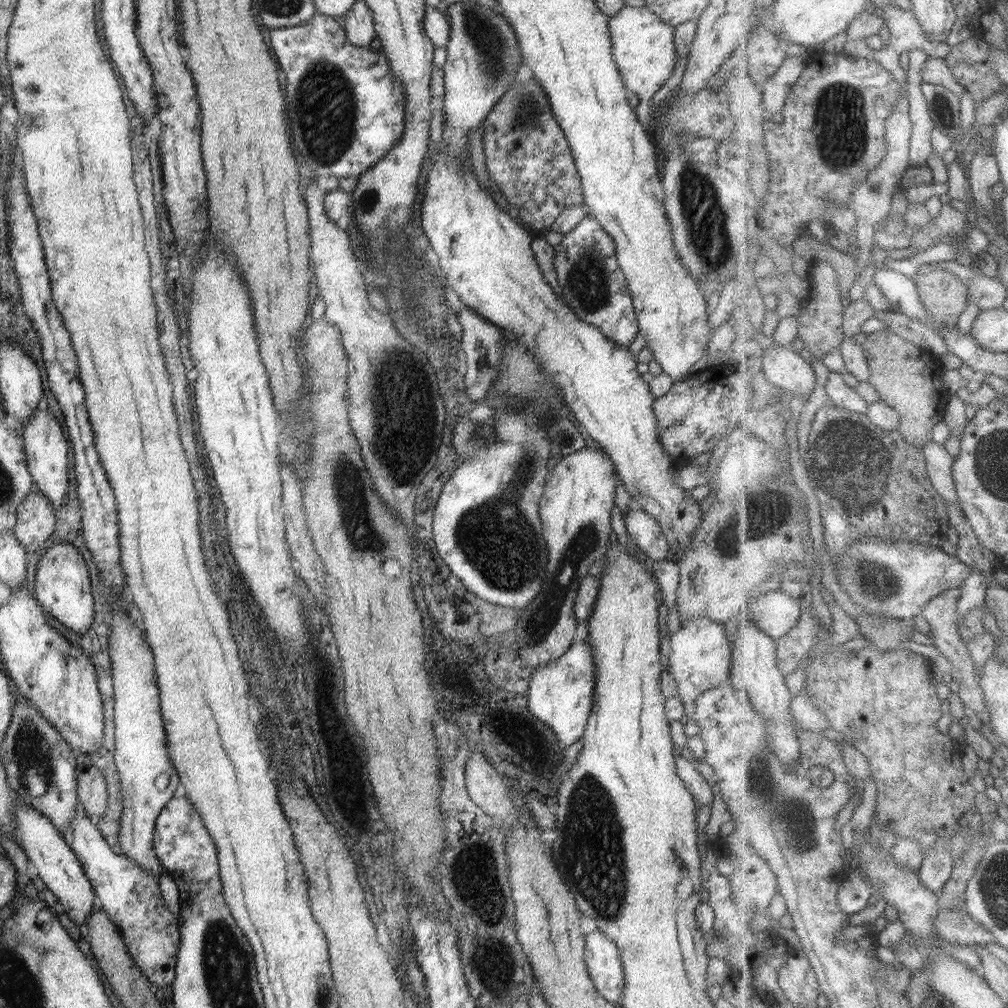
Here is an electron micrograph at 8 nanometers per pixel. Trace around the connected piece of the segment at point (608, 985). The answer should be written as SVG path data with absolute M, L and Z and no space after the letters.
M603 932L585 935L585 963L598 992L618 1006L623 995L624 971L616 944Z

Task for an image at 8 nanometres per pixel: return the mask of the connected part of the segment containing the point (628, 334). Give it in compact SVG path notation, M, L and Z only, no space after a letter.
M585 212L584 219L565 234L554 250L554 268L564 302L583 322L600 329L617 345L628 347L639 328L627 280L617 263L613 239L589 212Z

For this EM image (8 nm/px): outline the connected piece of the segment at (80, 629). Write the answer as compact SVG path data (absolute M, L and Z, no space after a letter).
M53 540L53 543L37 564L35 576L36 600L40 603L43 610L50 616L54 616L58 622L61 622L78 635L84 633L92 624L94 616L95 600L92 598L91 578L87 566L87 561L80 554L80 549L72 546L64 540Z

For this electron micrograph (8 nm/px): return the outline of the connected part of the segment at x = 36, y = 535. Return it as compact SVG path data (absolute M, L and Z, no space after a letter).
M36 488L18 505L13 533L28 554L44 547L55 530L55 508Z

